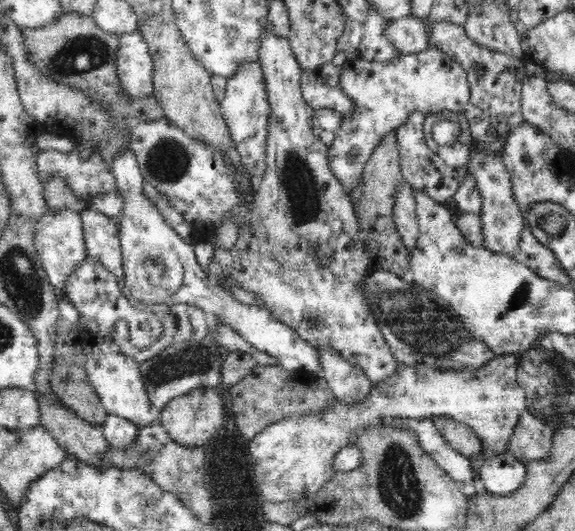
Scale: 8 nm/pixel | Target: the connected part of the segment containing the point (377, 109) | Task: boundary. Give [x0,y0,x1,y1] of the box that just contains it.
[329,48,470,193]

